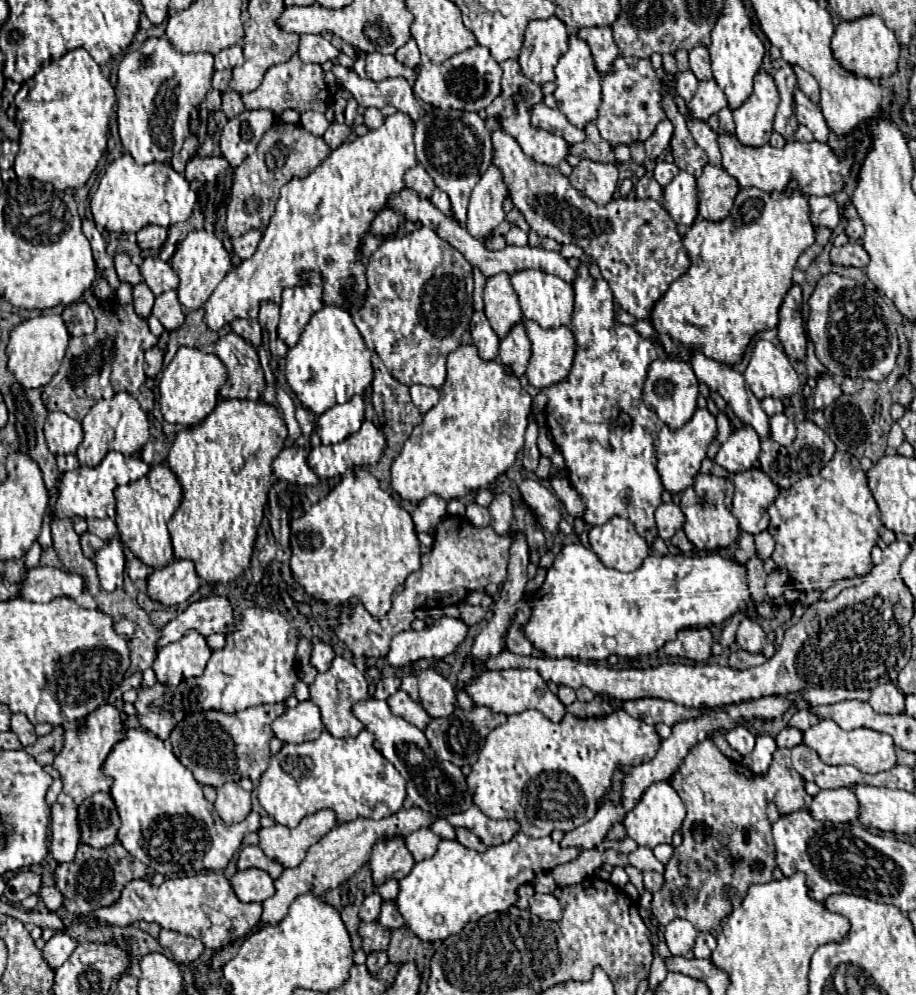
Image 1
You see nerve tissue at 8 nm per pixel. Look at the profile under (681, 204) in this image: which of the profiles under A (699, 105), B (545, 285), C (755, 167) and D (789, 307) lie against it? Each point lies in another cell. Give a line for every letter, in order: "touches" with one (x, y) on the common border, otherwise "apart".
A: apart
B: apart
C: apart
D: apart

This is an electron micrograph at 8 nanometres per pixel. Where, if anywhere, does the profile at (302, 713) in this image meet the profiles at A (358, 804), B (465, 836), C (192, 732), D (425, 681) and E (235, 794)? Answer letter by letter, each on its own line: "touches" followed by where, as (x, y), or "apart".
A: touches (306, 740)
B: apart
C: touches (275, 719)
D: apart
E: apart

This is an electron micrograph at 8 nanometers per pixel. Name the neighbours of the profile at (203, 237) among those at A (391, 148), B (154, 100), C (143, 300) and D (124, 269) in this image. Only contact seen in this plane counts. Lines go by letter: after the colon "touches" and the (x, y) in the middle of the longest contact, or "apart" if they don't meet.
A: touches (217, 285)
B: apart
C: apart
D: apart

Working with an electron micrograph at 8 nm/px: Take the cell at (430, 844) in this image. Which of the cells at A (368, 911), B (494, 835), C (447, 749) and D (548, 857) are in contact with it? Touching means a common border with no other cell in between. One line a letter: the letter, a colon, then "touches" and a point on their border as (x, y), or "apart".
A: apart
B: apart
C: apart
D: touches (430, 856)

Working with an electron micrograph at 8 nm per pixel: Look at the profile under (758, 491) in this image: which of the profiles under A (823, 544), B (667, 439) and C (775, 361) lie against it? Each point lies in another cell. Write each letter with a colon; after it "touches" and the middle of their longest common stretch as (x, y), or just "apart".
A: touches (769, 505)
B: apart
C: apart

